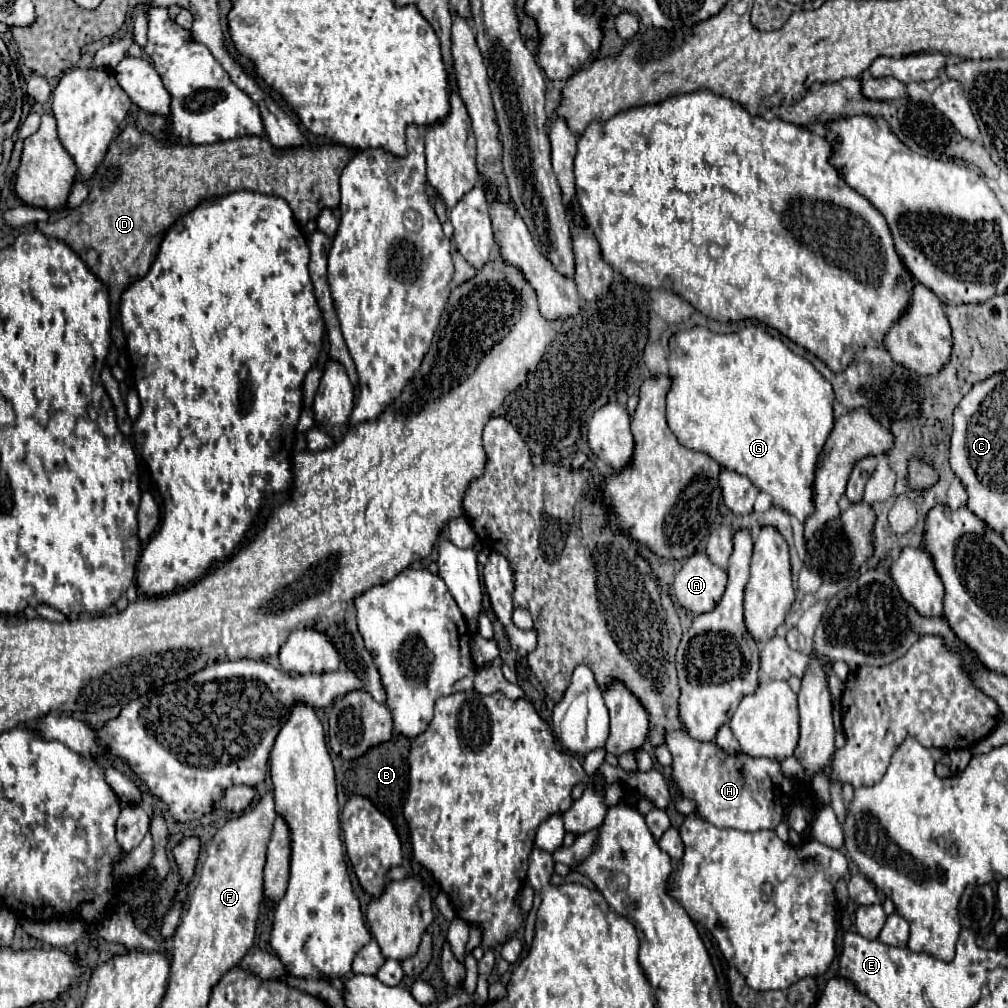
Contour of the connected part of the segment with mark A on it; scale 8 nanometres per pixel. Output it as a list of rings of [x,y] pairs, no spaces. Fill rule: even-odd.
[[[706,552],[690,556],[674,578],[676,600],[692,614],[710,612],[722,598],[728,574],[712,564]]]

